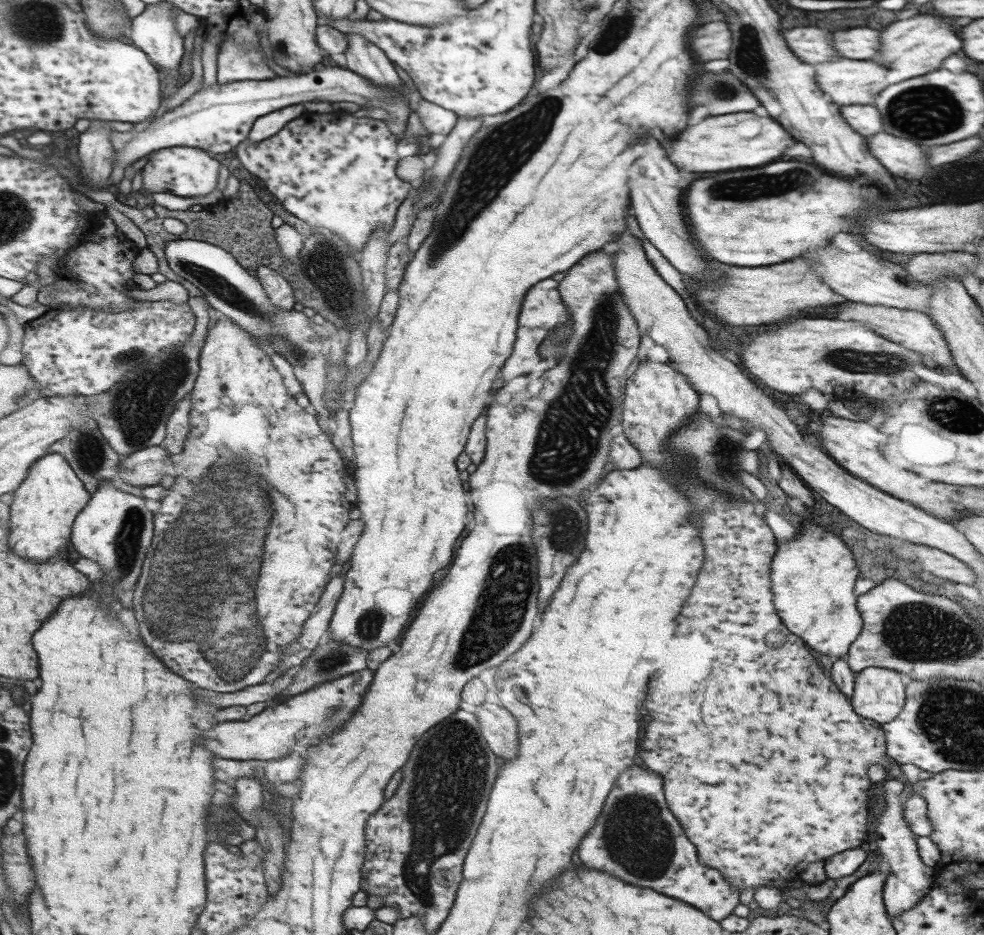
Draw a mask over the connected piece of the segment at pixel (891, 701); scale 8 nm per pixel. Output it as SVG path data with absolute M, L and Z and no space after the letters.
M880 667L858 671L851 700L861 717L882 725L891 722L904 707L904 682L900 672Z

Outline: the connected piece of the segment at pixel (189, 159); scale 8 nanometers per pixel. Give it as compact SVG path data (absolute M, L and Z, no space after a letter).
M175 146L156 151L143 168L144 190L150 193L168 192L184 197L200 197L212 194L218 189L222 163L206 149L194 146Z

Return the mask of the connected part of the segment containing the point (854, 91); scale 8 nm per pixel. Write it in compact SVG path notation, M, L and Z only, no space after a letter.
M842 58L842 60L836 59L836 62L816 64L816 68L818 68L818 88L822 92L826 92L840 106L855 104L874 105L876 95L884 87L896 83L890 72L882 64L874 64L872 60L846 60L846 58Z

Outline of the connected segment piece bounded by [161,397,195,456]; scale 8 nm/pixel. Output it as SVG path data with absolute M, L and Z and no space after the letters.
M189 397L182 400L172 414L168 425L168 439L161 445L170 450L172 455L182 455L186 448L186 439L192 433L192 409L195 408L195 401Z

